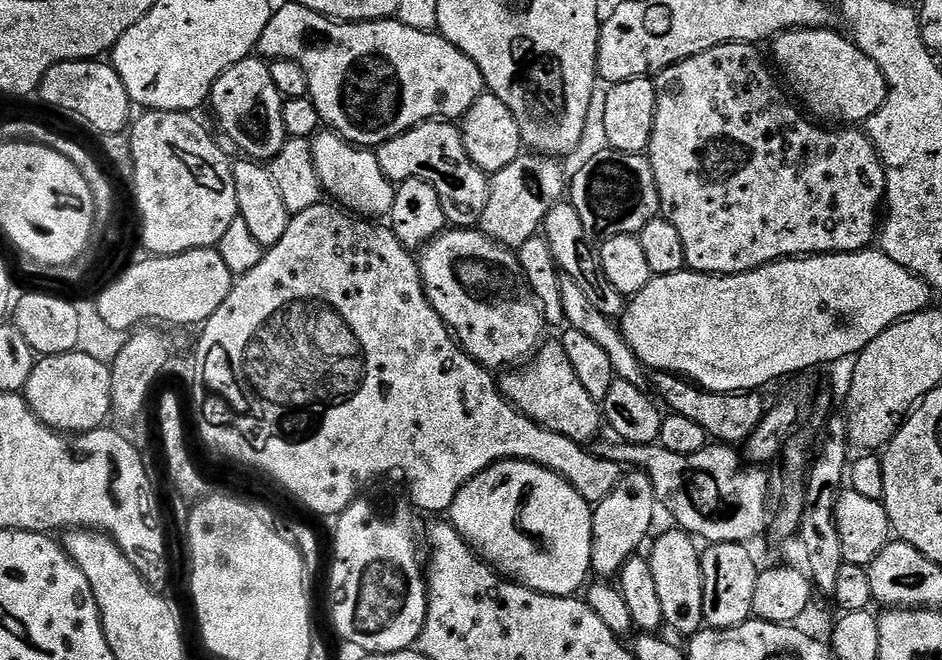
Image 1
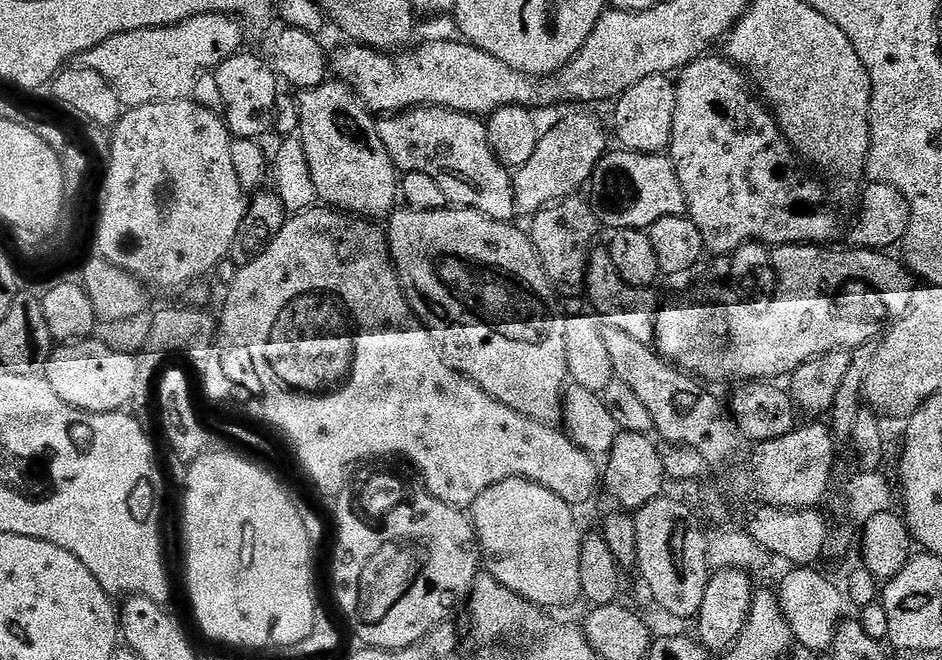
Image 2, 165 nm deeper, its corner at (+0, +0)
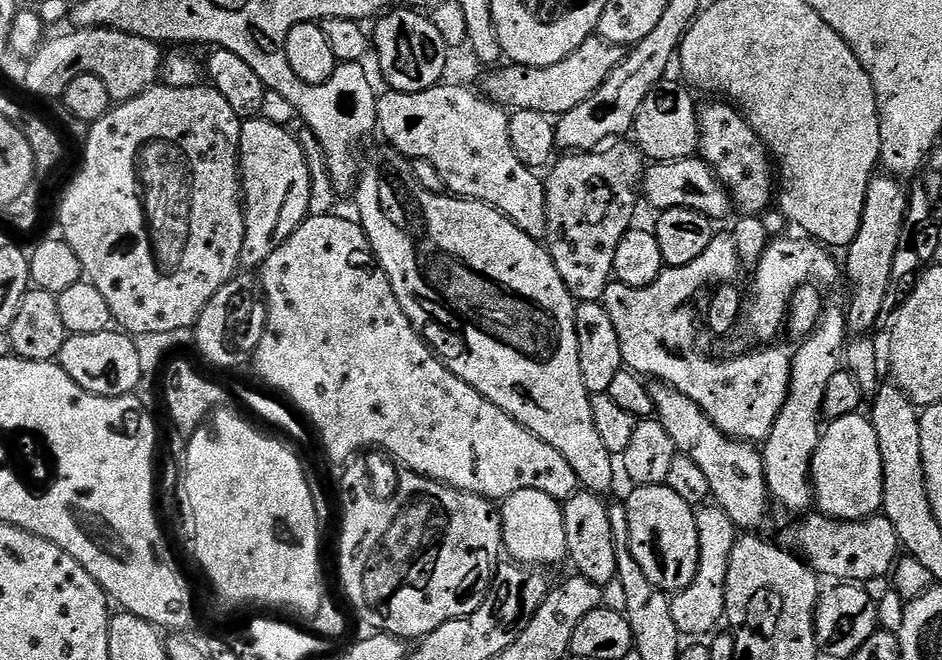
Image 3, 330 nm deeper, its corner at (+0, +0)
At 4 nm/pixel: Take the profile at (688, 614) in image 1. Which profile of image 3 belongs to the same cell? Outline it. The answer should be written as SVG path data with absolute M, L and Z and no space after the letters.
M642 484L631 489L626 499L629 544L643 574L665 594L685 592L698 574L700 543L693 505L682 502L674 490L663 484Z

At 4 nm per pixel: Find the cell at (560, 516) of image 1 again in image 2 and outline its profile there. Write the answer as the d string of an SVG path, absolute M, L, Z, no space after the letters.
M507 480L506 482L498 482L494 486L490 486L490 490L482 493L477 500L472 503L470 509L470 519L472 525L476 528L476 538L480 541L480 554L482 557L483 567L486 569L487 575L495 578L502 586L506 586L514 594L518 594L529 604L540 608L564 608L567 604L572 604L575 600L581 599L580 594L580 575L578 574L578 562L580 561L580 542L582 539L582 531L576 525L576 516L573 505L568 504L558 494L554 494L550 490L546 490L546 486L538 486L529 480Z

